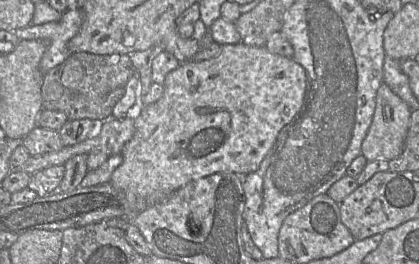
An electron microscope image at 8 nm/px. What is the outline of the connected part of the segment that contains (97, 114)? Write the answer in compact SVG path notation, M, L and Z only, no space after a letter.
M72 53L63 63L53 67L44 75L42 83L43 108L63 112L69 120L84 118L108 120L112 118L112 111L124 95L127 82L133 74L134 67L128 54Z

